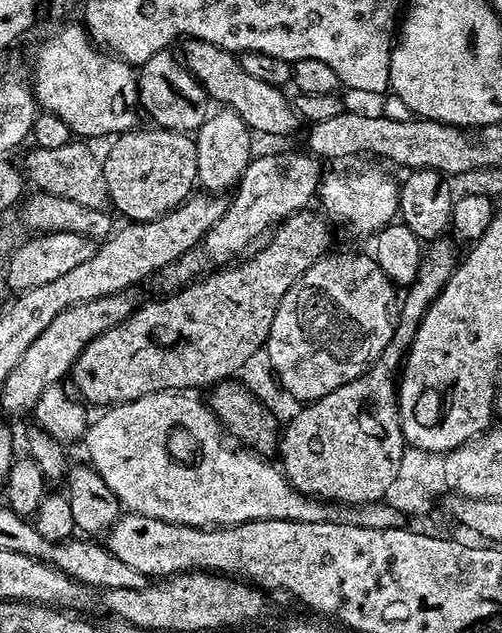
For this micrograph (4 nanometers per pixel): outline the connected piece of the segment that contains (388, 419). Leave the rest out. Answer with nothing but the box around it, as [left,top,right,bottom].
[277,237,461,505]

